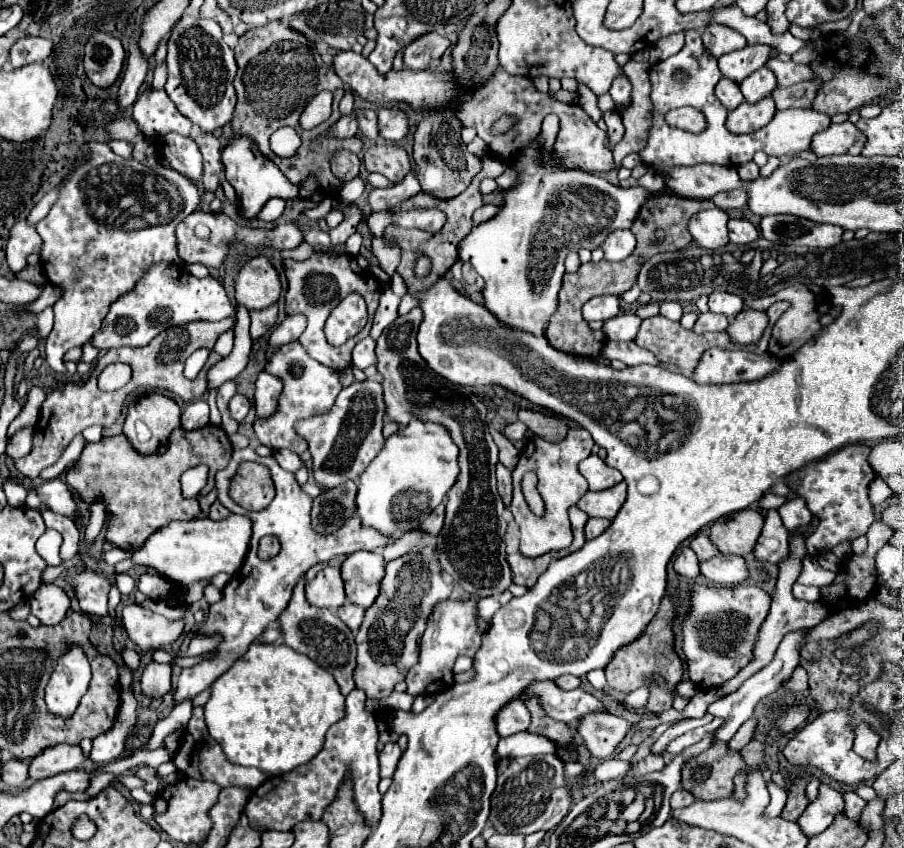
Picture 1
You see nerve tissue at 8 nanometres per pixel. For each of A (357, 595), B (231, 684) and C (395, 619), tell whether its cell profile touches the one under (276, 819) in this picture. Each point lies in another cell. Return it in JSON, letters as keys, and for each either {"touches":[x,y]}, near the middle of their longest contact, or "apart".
{"A":"apart","B":{"touches":[322,744]},"C":{"touches":[362,691]}}

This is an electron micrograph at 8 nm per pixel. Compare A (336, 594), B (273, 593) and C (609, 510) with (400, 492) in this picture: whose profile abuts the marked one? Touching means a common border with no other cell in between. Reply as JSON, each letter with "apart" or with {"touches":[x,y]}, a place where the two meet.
{"A":"apart","B":{"touches":[374,527]},"C":"apart"}

